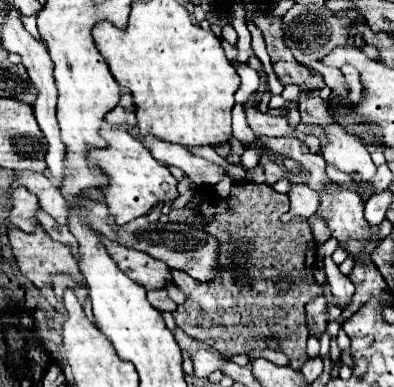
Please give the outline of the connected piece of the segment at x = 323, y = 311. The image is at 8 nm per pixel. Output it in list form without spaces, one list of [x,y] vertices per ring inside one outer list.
[[[323,295],[317,297],[317,301],[309,301],[309,305],[307,305],[307,325],[309,325],[311,333],[321,333],[321,329],[325,331],[327,309],[329,309],[329,303]]]

